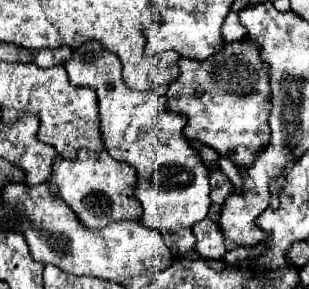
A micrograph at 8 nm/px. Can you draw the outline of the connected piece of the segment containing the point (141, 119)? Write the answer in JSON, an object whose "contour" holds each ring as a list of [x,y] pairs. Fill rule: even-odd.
{"contour":[[[88,42],[74,50],[64,68],[74,86],[90,86],[96,90],[100,130],[108,154],[136,168],[136,198],[144,210],[142,224],[158,230],[174,256],[184,256],[196,242],[192,226],[204,220],[210,210],[210,176],[206,174],[200,152],[192,150],[186,138],[182,138],[186,118],[168,110],[166,96],[130,90],[122,80],[122,64],[118,56],[104,50],[100,42]]]}

